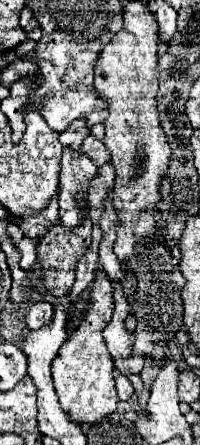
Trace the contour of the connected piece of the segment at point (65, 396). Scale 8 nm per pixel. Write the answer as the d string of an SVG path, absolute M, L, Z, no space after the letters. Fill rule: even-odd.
M96 271L94 281L90 285L90 297L88 297L88 309L84 313L84 319L80 327L70 333L70 337L60 347L56 359L52 361L52 377L54 387L60 397L62 409L80 425L94 425L100 419L108 417L112 411L116 411L116 387L114 387L114 359L110 357L106 349L106 341L102 337L102 331L112 319L114 313L114 299L112 299L114 285L106 277L106 273Z

